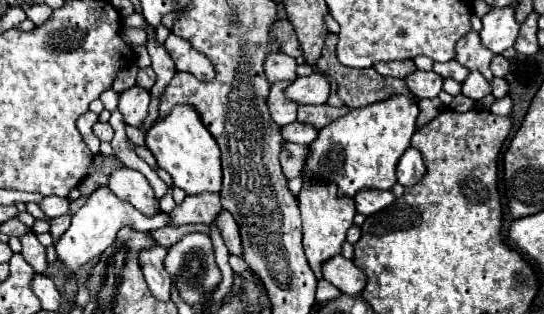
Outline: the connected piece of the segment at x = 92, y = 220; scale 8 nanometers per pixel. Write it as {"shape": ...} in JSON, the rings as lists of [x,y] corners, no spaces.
{"shape":[[[103,186],[103,188],[99,188],[97,192],[91,194],[87,204],[73,216],[71,226],[67,228],[67,232],[55,242],[57,260],[61,262],[61,266],[67,272],[77,272],[85,264],[91,264],[93,260],[97,260],[115,242],[115,236],[117,236],[119,228],[131,226],[131,228],[137,228],[137,230],[155,230],[155,228],[169,226],[169,222],[171,222],[171,218],[165,212],[149,216],[149,218],[143,216],[131,204],[125,204],[123,200],[113,196],[113,192],[107,186]]]}

